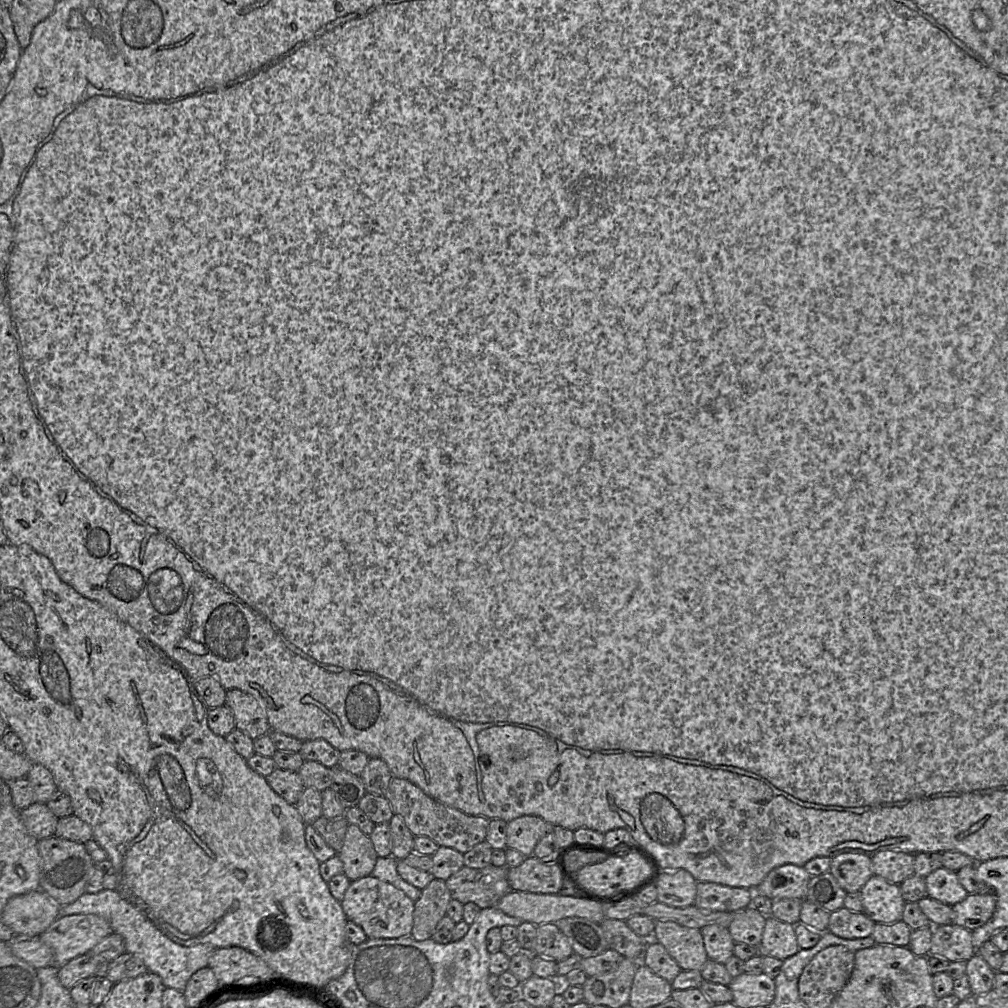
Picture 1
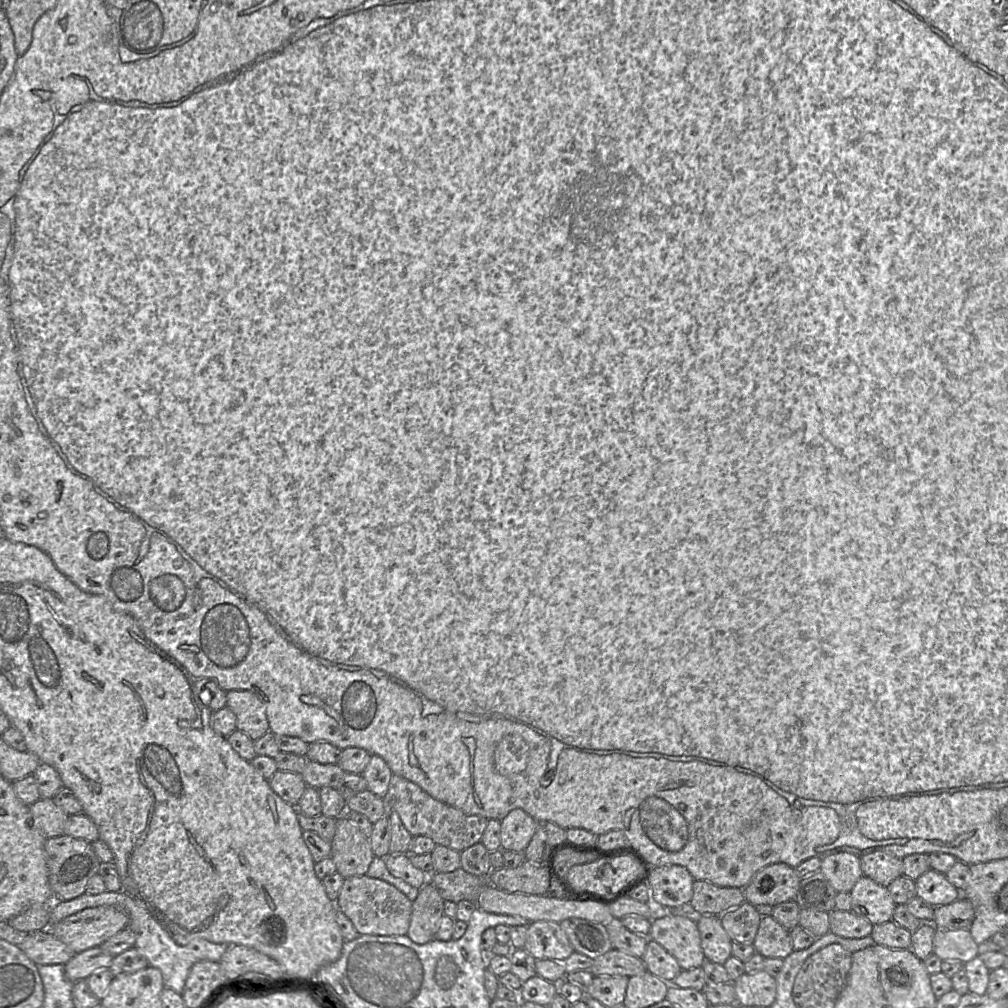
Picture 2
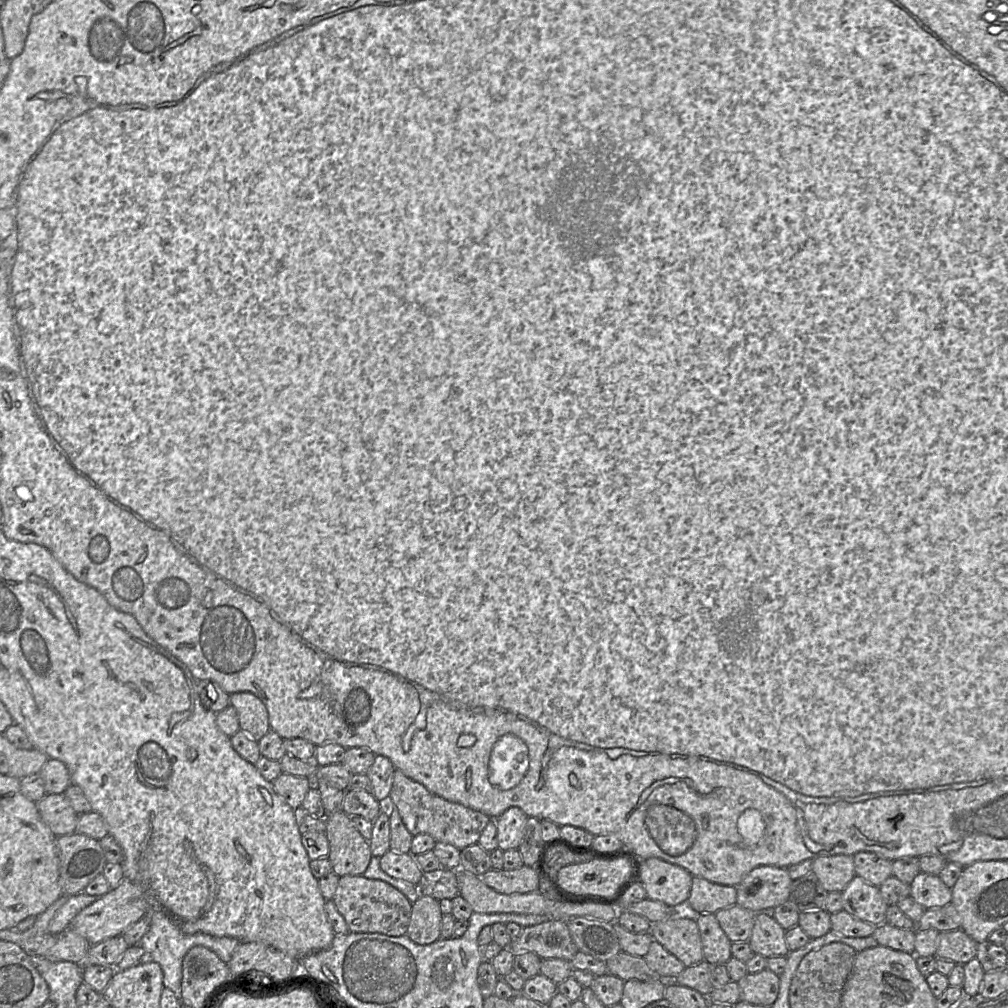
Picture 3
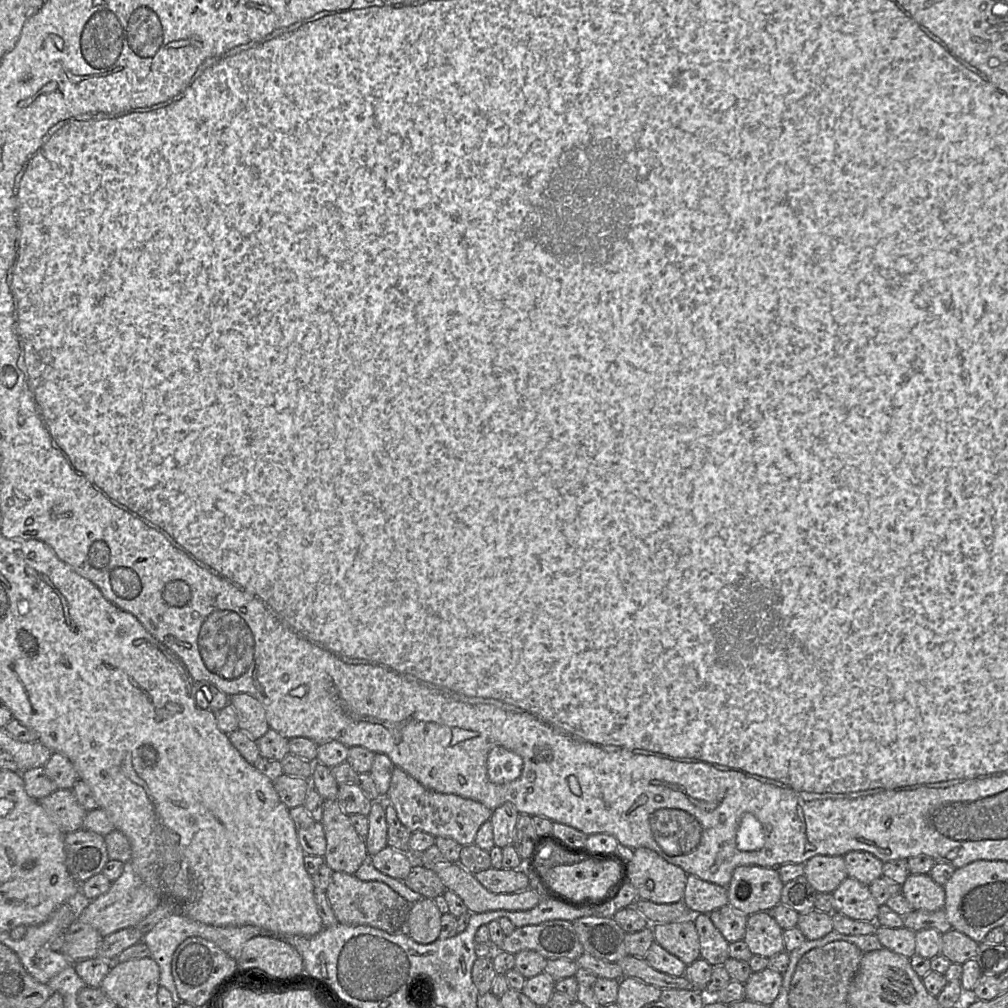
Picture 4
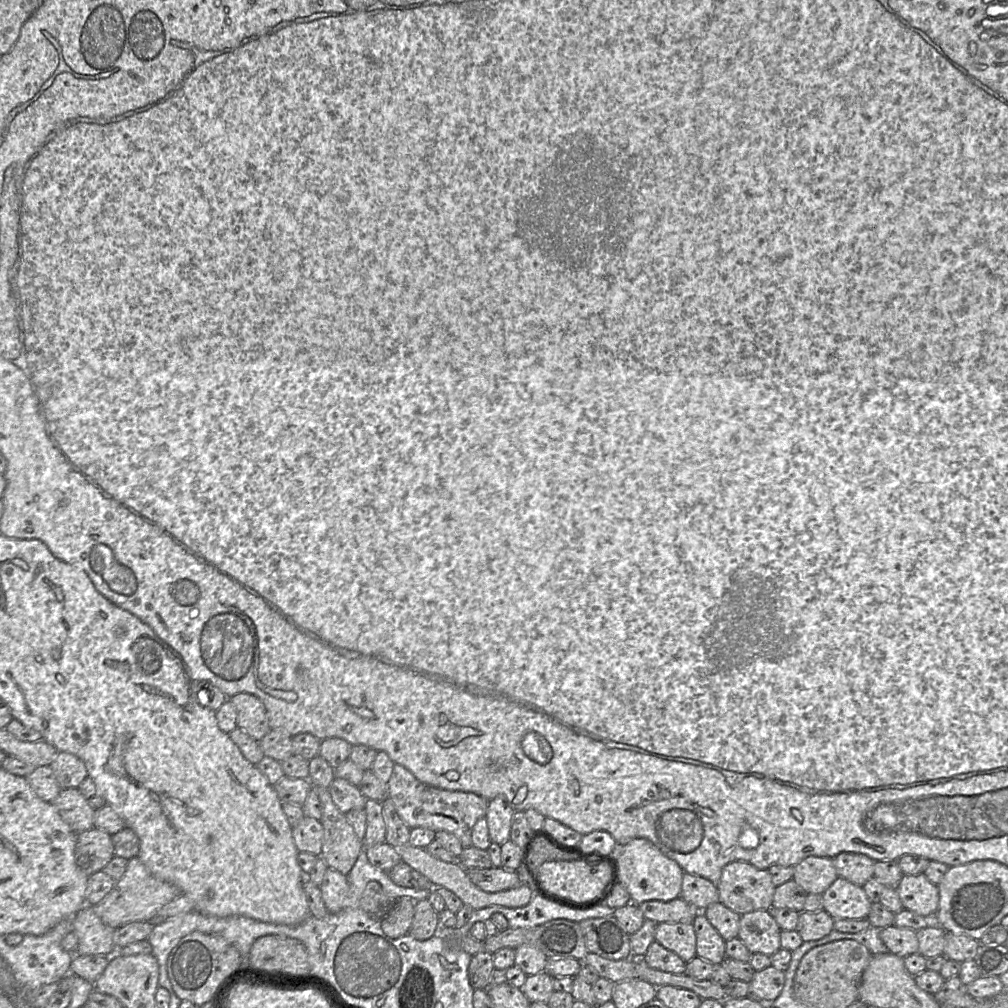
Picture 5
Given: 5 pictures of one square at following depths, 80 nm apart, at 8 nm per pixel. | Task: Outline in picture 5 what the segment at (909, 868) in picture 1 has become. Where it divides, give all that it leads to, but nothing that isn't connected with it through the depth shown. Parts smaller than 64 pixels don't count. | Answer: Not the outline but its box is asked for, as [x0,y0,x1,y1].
[832,852,876,886]

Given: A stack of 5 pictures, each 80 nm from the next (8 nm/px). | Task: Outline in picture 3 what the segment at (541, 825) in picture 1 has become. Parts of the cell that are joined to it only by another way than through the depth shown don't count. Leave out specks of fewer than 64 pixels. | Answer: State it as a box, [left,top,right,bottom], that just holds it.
[496,807,528,851]

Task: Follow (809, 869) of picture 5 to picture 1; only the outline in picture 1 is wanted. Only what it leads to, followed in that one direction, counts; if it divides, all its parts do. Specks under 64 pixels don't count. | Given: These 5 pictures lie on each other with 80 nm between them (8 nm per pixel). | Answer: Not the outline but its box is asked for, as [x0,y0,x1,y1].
[829,853,874,894]

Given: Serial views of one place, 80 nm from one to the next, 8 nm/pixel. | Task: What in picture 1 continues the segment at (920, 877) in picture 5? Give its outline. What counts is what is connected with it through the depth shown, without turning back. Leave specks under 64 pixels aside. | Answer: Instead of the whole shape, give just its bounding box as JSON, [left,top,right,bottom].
[925,868,968,906]

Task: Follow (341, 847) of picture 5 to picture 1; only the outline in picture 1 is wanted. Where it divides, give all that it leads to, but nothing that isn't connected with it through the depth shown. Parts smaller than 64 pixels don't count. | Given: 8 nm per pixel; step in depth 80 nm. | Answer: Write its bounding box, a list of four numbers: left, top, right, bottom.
[337,823,379,882]

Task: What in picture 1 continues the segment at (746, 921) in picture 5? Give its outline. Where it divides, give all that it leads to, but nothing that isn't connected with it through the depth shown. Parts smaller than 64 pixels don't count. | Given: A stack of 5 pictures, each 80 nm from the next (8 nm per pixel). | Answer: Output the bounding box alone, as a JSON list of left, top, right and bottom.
[758,916,800,961]

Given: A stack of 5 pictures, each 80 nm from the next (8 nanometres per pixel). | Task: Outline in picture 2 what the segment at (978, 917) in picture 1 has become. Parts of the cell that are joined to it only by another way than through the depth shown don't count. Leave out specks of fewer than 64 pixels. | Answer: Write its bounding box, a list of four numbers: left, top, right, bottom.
[932,897,974,929]

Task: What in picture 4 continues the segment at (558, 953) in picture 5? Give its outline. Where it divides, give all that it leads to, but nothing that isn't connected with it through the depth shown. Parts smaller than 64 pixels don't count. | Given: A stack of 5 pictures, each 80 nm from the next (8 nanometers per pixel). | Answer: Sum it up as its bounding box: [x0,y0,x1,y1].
[496,920,584,961]

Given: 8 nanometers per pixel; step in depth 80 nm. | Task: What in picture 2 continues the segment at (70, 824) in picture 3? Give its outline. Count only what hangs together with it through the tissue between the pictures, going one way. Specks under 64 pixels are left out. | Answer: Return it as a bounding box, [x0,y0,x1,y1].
[29,798,69,838]

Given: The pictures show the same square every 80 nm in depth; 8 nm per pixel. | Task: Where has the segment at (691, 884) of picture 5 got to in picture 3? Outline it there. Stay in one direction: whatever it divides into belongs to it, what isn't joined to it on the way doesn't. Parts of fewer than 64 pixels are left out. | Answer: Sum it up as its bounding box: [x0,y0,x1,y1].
[686,877,736,916]

